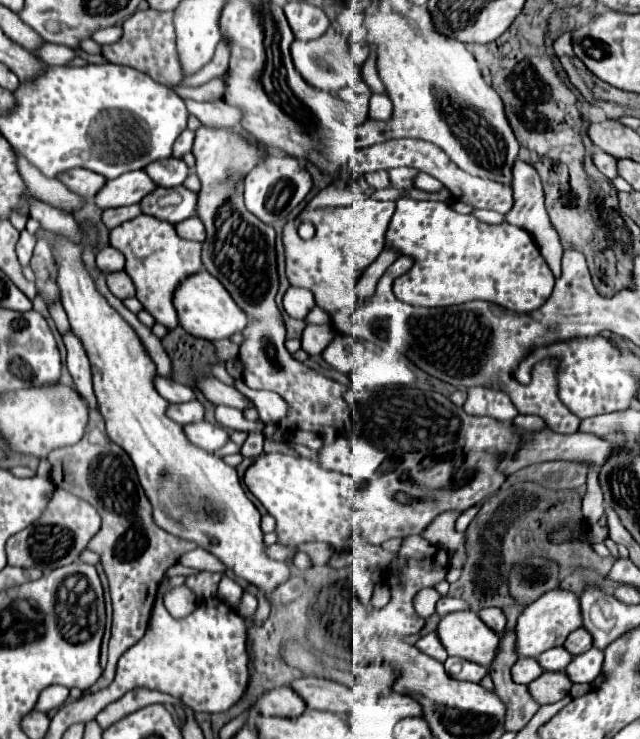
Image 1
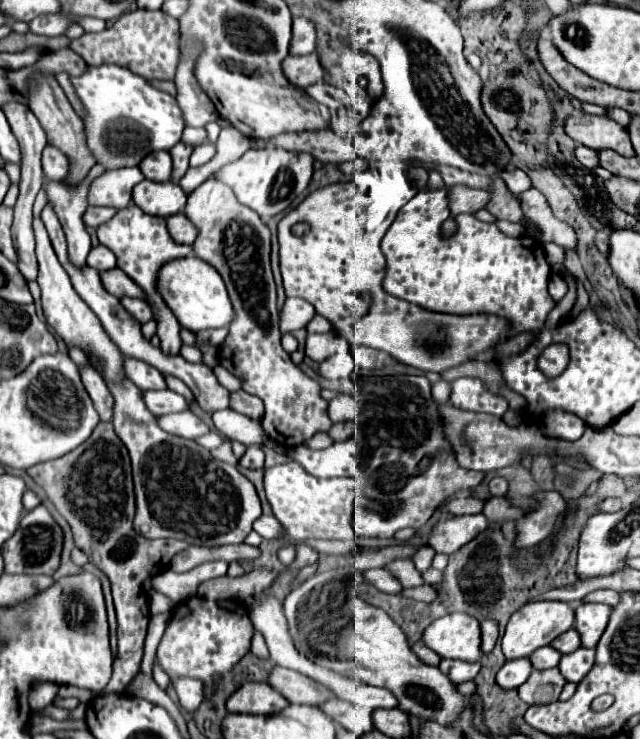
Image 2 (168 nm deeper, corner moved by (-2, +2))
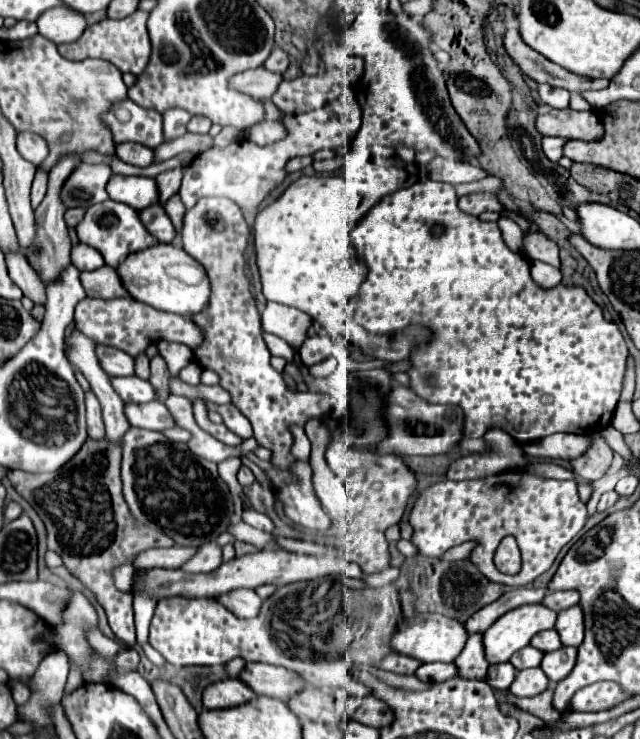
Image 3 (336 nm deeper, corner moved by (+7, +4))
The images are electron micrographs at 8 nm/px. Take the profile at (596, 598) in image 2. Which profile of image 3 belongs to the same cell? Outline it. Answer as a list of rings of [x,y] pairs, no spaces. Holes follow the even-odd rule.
[[[554,591],[548,597],[544,597],[544,605],[552,607],[554,611],[562,611],[566,607],[572,607],[580,601],[580,595],[576,591]]]

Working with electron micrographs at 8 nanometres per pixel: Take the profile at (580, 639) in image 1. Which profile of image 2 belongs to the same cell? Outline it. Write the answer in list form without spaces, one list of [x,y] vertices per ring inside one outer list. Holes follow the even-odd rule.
[[[569,629],[565,631],[563,635],[559,635],[557,639],[553,639],[553,649],[557,649],[559,653],[573,653],[575,649],[581,647],[581,639],[579,639],[579,633],[575,629]]]

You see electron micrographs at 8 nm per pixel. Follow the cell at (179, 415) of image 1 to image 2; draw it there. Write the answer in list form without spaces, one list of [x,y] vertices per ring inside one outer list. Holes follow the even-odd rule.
[[[171,389],[165,391],[147,391],[143,393],[145,405],[153,415],[167,415],[167,413],[177,413],[177,411],[185,411],[189,409],[185,399],[177,393],[173,393]]]

